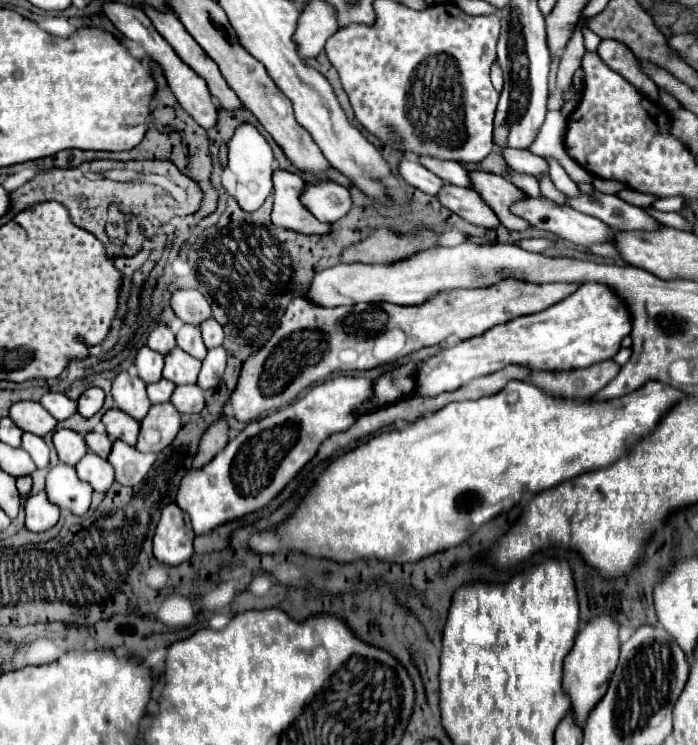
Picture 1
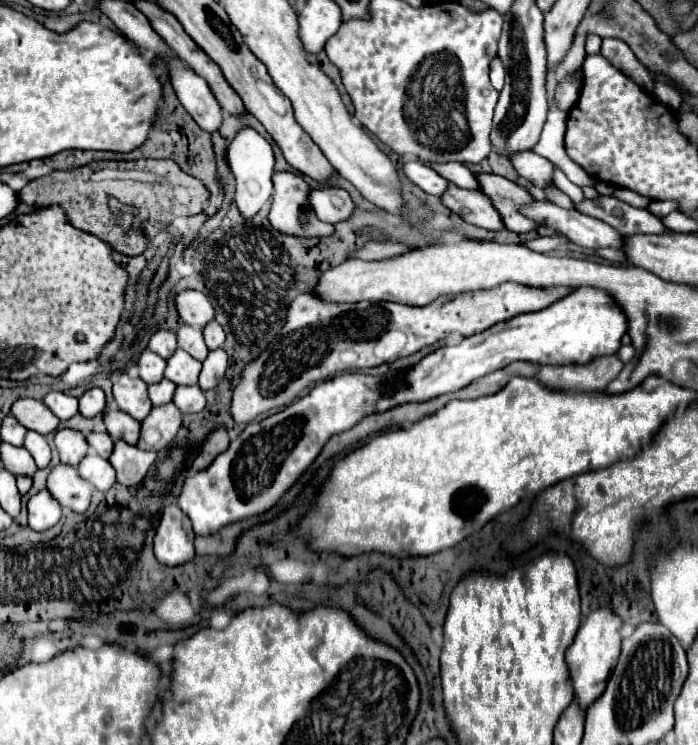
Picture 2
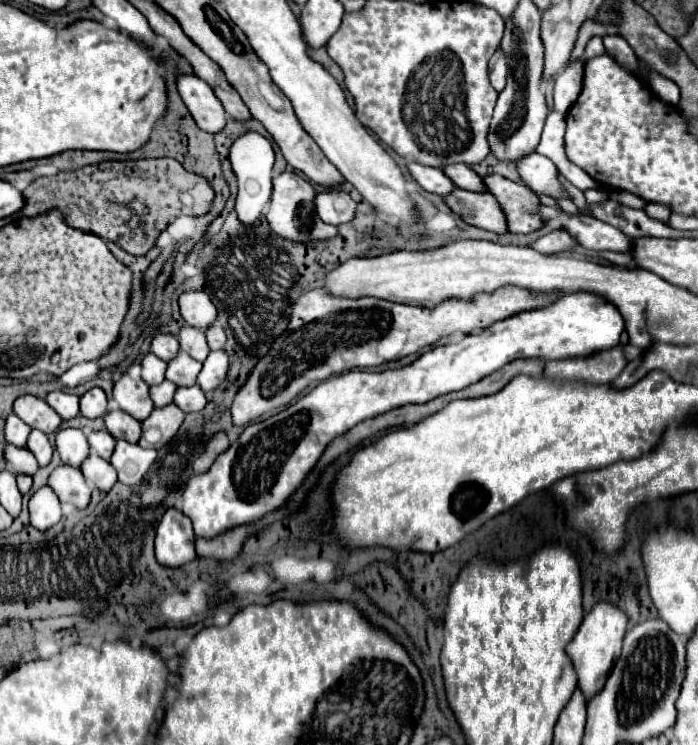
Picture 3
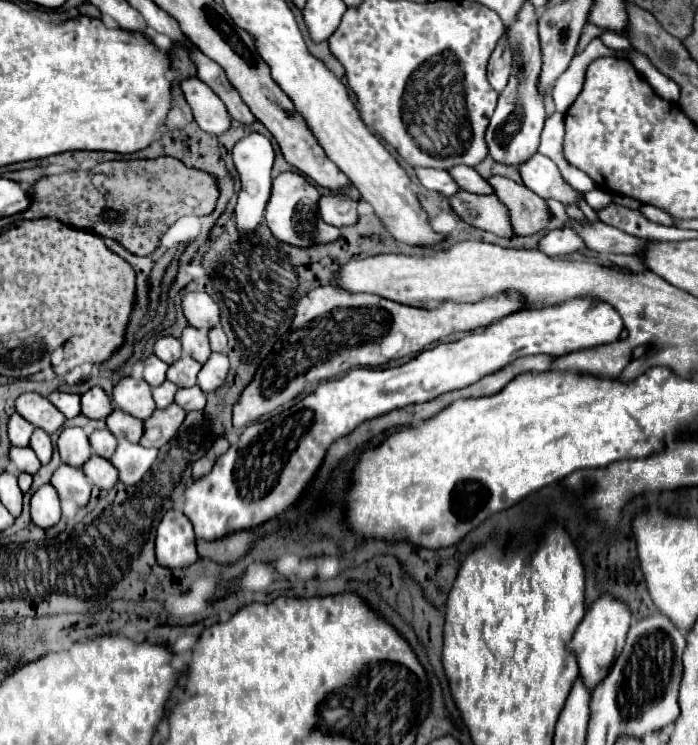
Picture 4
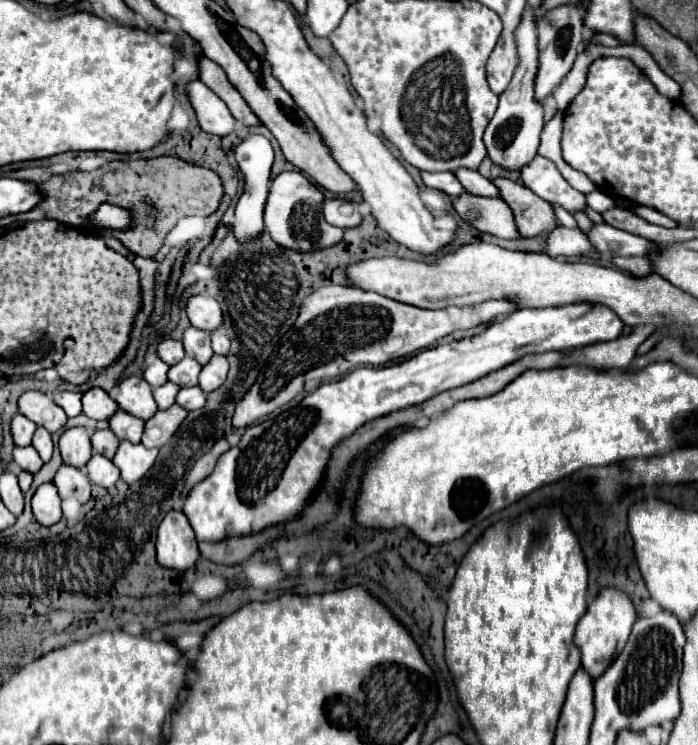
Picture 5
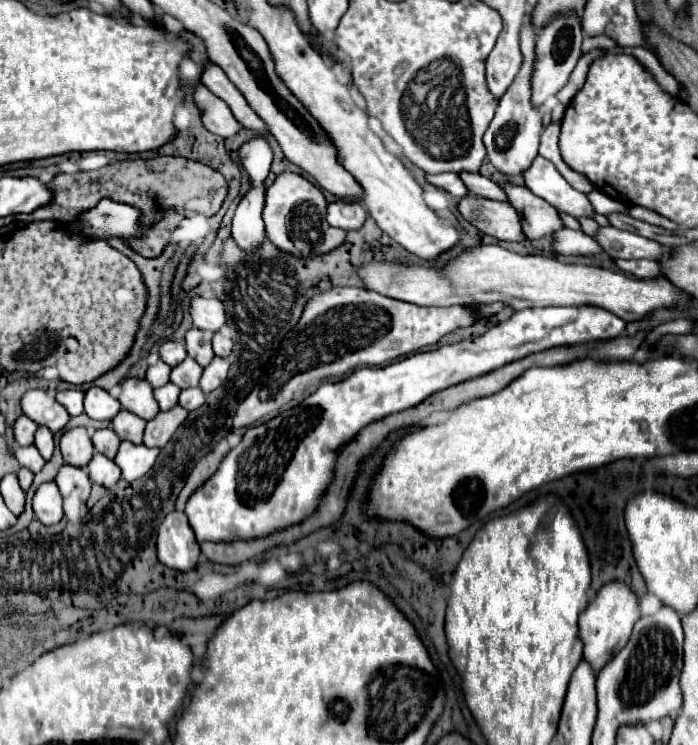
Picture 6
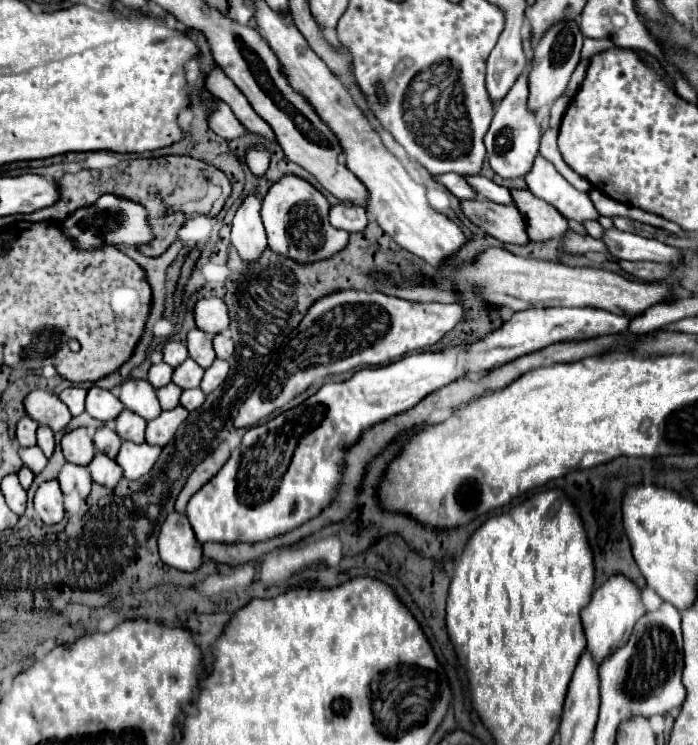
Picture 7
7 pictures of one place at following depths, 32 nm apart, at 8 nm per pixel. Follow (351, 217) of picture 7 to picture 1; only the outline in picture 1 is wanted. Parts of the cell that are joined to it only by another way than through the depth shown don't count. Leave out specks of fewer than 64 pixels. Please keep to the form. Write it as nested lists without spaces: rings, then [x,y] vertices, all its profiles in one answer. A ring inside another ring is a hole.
[[[328,180],[310,186],[306,184],[302,202],[320,222],[328,222],[328,224],[344,218],[352,208],[348,190]]]

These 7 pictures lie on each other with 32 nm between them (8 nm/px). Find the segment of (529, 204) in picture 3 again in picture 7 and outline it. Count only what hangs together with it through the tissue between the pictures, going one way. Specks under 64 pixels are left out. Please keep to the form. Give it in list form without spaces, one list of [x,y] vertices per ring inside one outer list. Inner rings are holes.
[[[512,190],[512,196],[514,206],[526,218],[526,230],[530,240],[546,242],[552,238],[562,238],[570,230],[566,216],[562,216],[554,206],[532,196],[528,190]]]

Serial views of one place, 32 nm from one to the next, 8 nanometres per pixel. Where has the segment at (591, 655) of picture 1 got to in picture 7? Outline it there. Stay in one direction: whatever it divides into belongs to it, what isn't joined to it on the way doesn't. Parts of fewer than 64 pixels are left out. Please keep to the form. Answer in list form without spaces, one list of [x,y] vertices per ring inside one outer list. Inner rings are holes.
[[[614,574],[600,588],[596,588],[590,604],[582,610],[582,624],[584,624],[584,634],[588,642],[586,648],[592,652],[596,662],[602,662],[616,648],[624,646],[632,634],[634,624],[644,614],[646,614],[646,608],[642,602],[642,588],[632,578],[624,574]]]

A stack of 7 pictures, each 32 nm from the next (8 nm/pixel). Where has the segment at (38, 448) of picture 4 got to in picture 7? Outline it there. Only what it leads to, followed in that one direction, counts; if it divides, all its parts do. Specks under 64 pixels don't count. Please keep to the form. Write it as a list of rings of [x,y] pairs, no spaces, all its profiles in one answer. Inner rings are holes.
[[[40,426],[36,436],[38,436],[38,446],[40,446],[40,448],[42,448],[42,452],[50,458],[50,456],[52,456],[52,452],[54,452],[54,432],[52,432],[50,428]]]

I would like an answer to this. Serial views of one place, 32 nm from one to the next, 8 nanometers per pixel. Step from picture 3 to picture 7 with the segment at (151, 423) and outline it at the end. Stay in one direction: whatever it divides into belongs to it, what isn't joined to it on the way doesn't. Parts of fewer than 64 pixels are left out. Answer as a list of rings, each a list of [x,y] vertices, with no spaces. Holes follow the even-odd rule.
[[[176,406],[172,410],[162,412],[158,418],[148,422],[146,442],[156,444],[156,446],[166,446],[174,438],[178,426],[188,418],[188,414],[190,412],[184,406]]]

